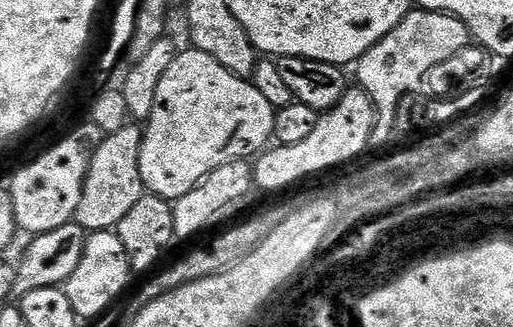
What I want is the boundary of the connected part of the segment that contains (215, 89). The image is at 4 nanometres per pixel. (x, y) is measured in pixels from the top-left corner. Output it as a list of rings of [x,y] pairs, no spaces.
[[[186,49],[182,55],[181,52],[174,54],[167,73],[163,73],[155,89],[155,105],[143,127],[144,139],[138,167],[144,190],[150,195],[172,201],[191,193],[191,189],[195,189],[195,185],[211,173],[211,169],[219,169],[219,165],[227,165],[227,161],[236,159],[252,160],[270,146],[276,116],[274,107],[252,81],[235,77],[235,73],[227,73],[215,57],[207,57],[207,53],[192,49]]]

